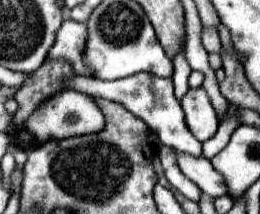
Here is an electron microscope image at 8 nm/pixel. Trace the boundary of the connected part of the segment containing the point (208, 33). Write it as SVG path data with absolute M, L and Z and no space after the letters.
M204 30L202 34L202 44L208 52L216 52L220 54L222 52L222 46L220 46L220 38L218 38L218 32L216 30Z

